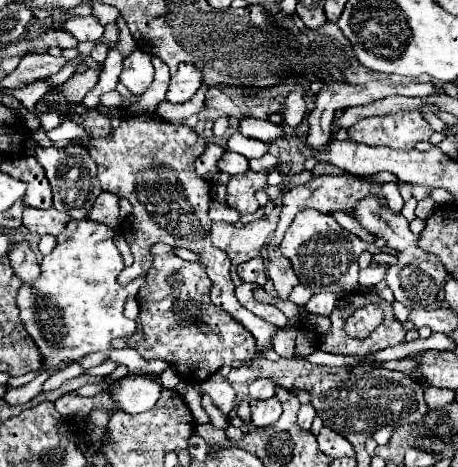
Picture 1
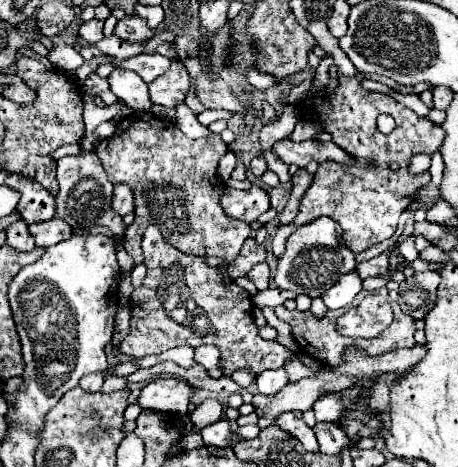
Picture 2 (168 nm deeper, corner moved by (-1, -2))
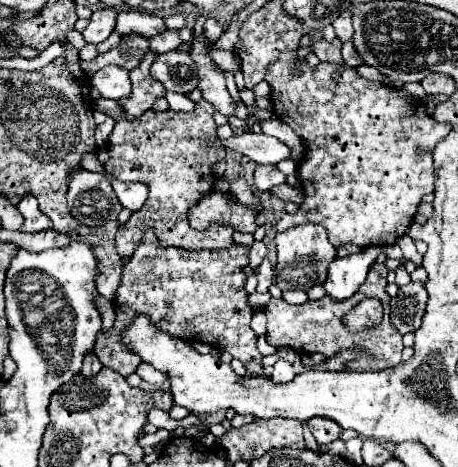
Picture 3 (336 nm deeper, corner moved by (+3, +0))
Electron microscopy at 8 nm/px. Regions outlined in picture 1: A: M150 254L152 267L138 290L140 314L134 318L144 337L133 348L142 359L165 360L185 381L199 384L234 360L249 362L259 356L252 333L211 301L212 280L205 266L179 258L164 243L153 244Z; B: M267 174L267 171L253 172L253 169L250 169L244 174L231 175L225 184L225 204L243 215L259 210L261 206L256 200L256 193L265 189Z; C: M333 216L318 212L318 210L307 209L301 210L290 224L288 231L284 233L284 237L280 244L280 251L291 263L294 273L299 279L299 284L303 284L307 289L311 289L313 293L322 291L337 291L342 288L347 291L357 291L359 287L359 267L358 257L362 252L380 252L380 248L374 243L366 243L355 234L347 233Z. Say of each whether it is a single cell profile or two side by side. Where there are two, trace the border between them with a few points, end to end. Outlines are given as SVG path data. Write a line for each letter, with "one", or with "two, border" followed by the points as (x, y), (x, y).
A: one
B: one
C: one

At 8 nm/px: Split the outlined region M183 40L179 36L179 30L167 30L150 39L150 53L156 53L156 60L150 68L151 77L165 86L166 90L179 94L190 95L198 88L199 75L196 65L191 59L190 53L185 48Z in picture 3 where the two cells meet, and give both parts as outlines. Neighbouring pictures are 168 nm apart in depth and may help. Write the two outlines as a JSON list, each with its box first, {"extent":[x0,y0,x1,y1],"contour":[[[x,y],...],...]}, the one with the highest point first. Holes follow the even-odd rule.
[{"extent":[150,30,185,53],"contour":[[[167,30],[150,39],[150,53],[167,53],[175,49],[185,48],[179,36],[179,30]]]},{"extent":[150,48,199,95],"contour":[[[187,48],[158,53],[150,68],[151,77],[166,90],[190,95],[198,88],[199,75]]]}]

